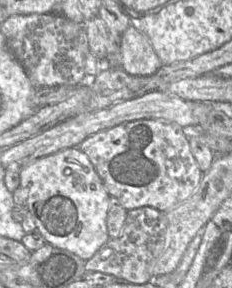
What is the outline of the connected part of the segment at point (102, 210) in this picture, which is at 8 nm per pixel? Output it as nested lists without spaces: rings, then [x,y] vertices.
[[[79,147],[39,158],[19,171],[20,186],[27,190],[27,209],[46,243],[89,260],[108,240],[109,198],[88,156]]]

